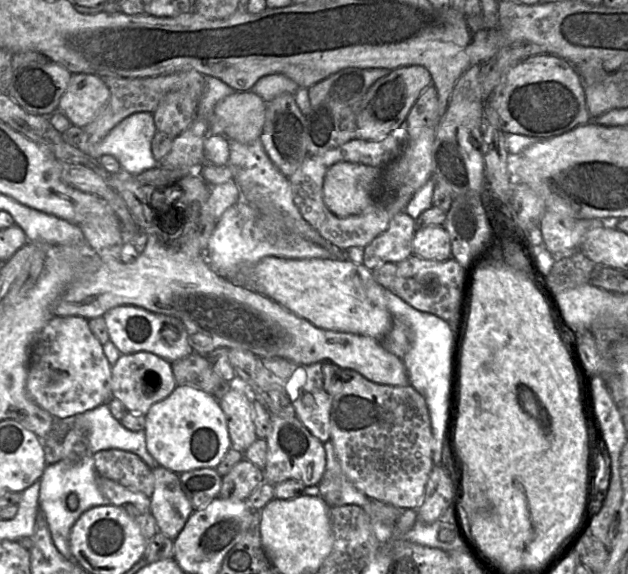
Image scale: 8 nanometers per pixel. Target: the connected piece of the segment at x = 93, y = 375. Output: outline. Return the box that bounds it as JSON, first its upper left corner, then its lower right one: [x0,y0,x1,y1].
[26,316,112,419]

